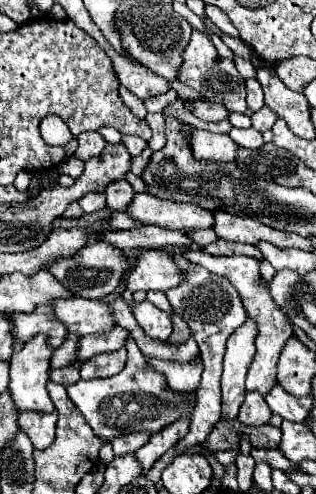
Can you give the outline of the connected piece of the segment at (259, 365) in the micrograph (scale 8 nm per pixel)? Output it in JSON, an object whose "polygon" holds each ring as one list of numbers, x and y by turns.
{"polygon":[[187,250,183,254,189,262,193,264,199,264,203,268,207,268,209,272,217,274,217,276,223,276,227,278,235,290,239,292,241,300,243,300,243,308,247,312,247,316,251,320,255,320,257,324,257,336,255,336,255,356,249,364,249,370,247,370,247,390,257,390,259,394,267,394,275,382,277,382,277,360,279,360,279,354,281,354,281,348,285,346,285,342,293,336,293,324,289,322,289,318,285,316,285,312,273,302,267,286,261,286,257,284,261,280,261,274,259,274,259,262,255,258,245,258,245,256,233,256,233,258,213,258,209,254,205,254,203,250]]}

